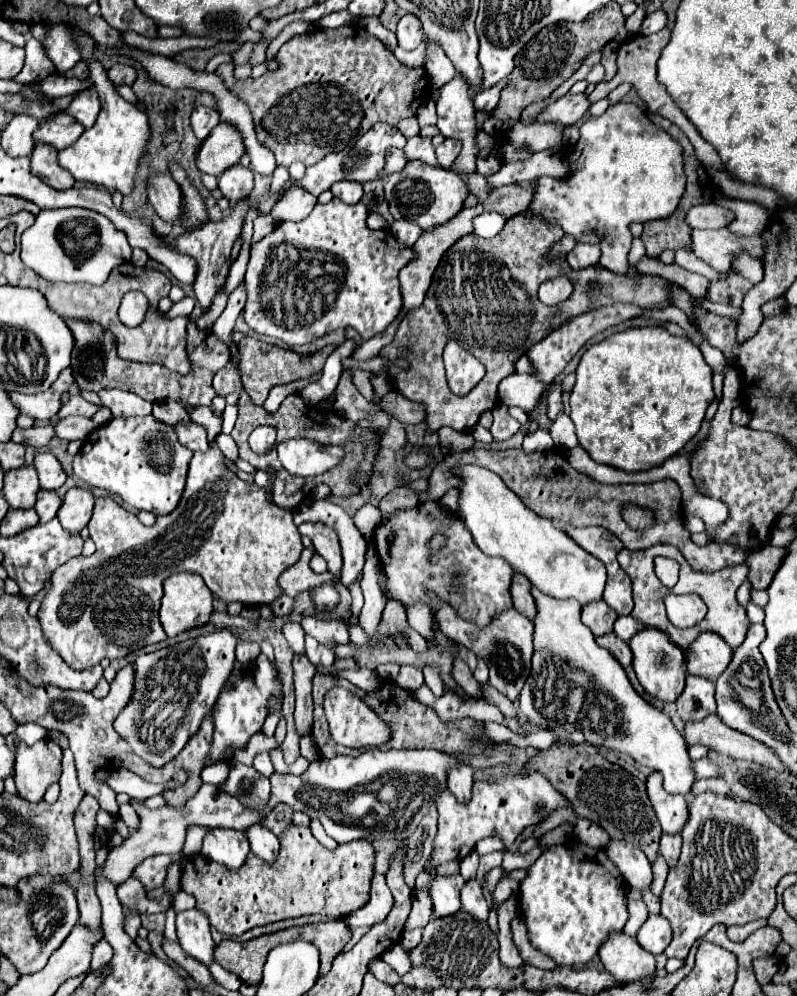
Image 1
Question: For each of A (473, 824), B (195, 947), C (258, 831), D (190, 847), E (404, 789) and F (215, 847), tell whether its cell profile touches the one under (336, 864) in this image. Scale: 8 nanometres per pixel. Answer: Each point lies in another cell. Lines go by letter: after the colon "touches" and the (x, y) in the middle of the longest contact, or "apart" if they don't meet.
A: apart
B: touches (204, 915)
C: touches (267, 861)
D: touches (192, 853)
E: touches (356, 839)
F: touches (226, 865)

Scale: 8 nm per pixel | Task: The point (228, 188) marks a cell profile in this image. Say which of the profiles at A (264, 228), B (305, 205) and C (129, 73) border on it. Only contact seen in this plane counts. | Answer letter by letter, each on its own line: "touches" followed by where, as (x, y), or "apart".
A: apart
B: apart
C: apart

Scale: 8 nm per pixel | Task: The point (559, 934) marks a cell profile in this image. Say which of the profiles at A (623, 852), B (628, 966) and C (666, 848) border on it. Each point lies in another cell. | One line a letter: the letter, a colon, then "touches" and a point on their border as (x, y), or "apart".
A: touches (616, 866)
B: touches (607, 940)
C: apart

